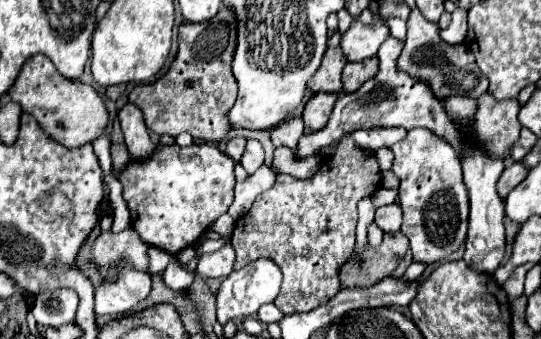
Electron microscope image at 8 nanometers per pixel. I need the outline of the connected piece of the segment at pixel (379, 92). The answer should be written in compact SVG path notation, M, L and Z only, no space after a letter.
M388 35L388 39L382 43L380 51L378 51L378 59L380 59L380 71L376 73L376 77L372 77L372 81L366 81L356 93L342 93L332 109L332 117L328 119L326 127L310 133L308 137L300 137L294 159L302 161L314 153L318 153L322 147L330 145L332 141L356 131L356 129L372 129L372 127L404 127L404 129L416 129L416 127L426 127L430 131L434 131L438 137L446 139L456 151L462 145L462 133L458 133L458 129L450 123L444 105L440 101L436 101L436 97L428 91L428 85L416 81L414 77L410 77L408 73L400 71L396 61L402 53L404 43L394 39L392 35Z

